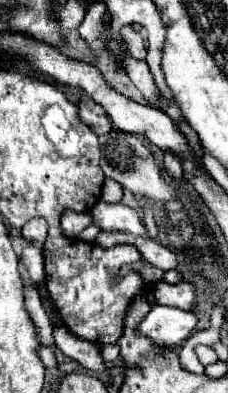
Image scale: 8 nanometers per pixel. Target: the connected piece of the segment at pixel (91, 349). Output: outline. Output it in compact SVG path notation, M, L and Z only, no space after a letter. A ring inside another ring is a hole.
M64 325L54 327L54 341L56 341L56 347L64 355L68 355L70 359L82 363L82 367L86 367L92 373L106 373L106 375L124 375L126 373L124 365L108 369L100 359L100 345L76 337Z

